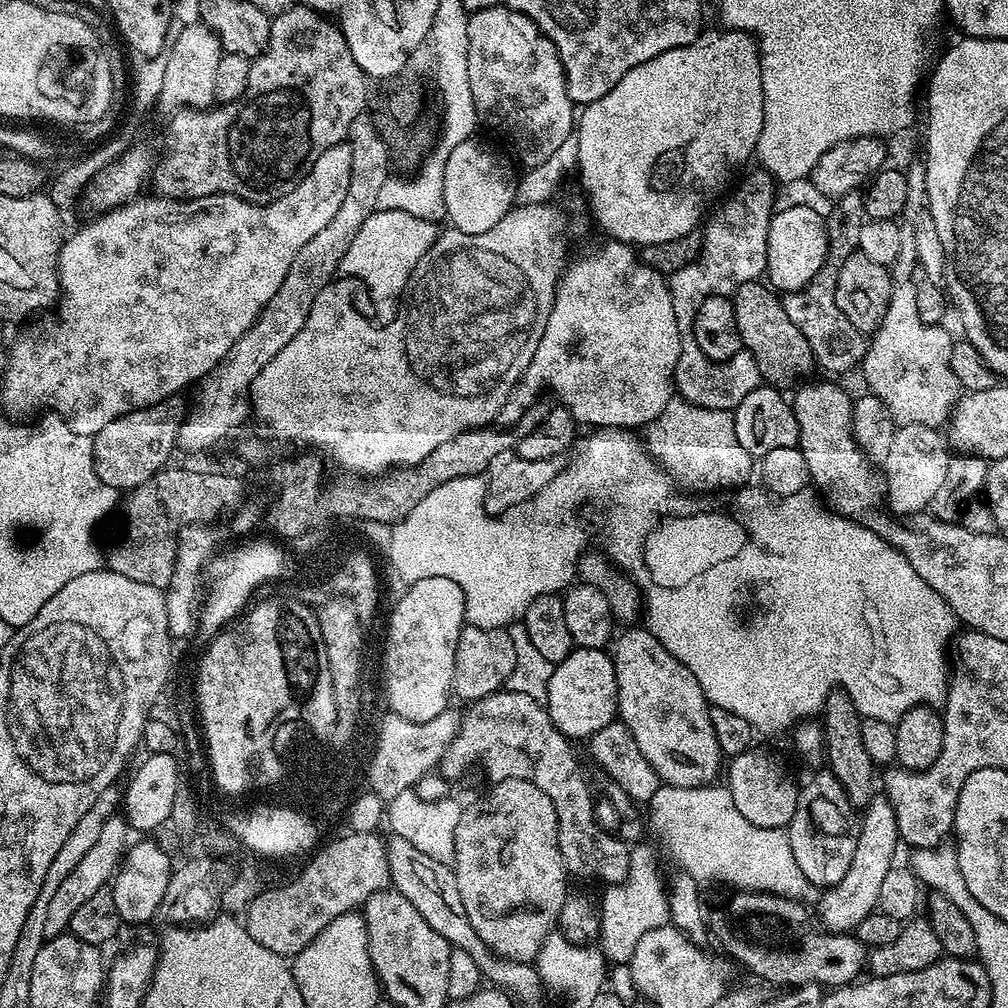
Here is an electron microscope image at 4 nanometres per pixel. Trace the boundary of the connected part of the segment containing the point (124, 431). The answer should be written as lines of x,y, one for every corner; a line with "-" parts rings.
183,395
171,396
168,400
158,402
149,408
134,410
130,414
122,414
122,418
114,418
114,422
102,426
92,437
92,467
106,486
114,486
118,490
131,490
142,486
154,474
158,474
169,463
172,451
177,451
176,439
184,417
190,411
189,401

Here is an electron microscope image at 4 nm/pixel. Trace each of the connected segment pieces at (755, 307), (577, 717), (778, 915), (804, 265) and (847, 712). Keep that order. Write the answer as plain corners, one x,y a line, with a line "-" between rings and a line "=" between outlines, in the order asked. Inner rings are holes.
759,279
748,281
738,286
730,299
734,306
734,318
738,321
738,334
742,334
743,351
758,362
760,379
765,385
788,390
788,387
791,389
797,382
811,377
808,375
817,363
810,350
810,342
806,342
802,330
790,322
783,299
767,283
=
573,647
572,653
555,665
546,707
554,726
558,726
563,736
583,741
617,719
617,694
616,667
612,664
611,655
602,648
=
769,892
731,893
732,897
710,916
710,932
716,940
745,968
753,972
757,981
765,985
784,984
780,986
795,986
797,984
819,984
825,989
840,988
844,984
853,983
865,971
869,960
869,949
854,934
847,932
829,932
817,926
808,917
799,899
790,896
775,896
=
792,204
773,215
769,224
766,280
777,293
802,290
818,274
827,254
825,217
804,204
=
833,690
822,702
822,727
824,729
824,751
823,755
828,756
827,771
842,782
842,790
846,790
846,798
854,806
866,806
870,803
874,795
872,789
872,771
874,765
870,754
866,754
866,749
862,747
862,726
861,714
850,702
850,694
843,690

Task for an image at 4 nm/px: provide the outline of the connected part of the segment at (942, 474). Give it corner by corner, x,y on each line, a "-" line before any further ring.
909,424
897,427
894,442
890,445
890,454
886,454
882,465
888,511
901,518
923,513
946,479
949,455
949,445
937,429

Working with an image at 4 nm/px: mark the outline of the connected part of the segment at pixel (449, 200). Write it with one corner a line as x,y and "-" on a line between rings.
471,138
462,142
460,146
455,146
454,150
450,153
450,158
446,161
445,168
445,217
447,223
458,229
462,234
482,234
486,230
490,230
490,226
498,226
498,222
502,222
502,218
509,212
514,205
517,203
516,198
516,185
518,183
518,176
515,176
514,173
511,172
510,169
507,168
506,165
503,164
502,161
499,160
498,157
495,156
494,153
491,152
490,149
487,148
484,144
479,144
476,138

